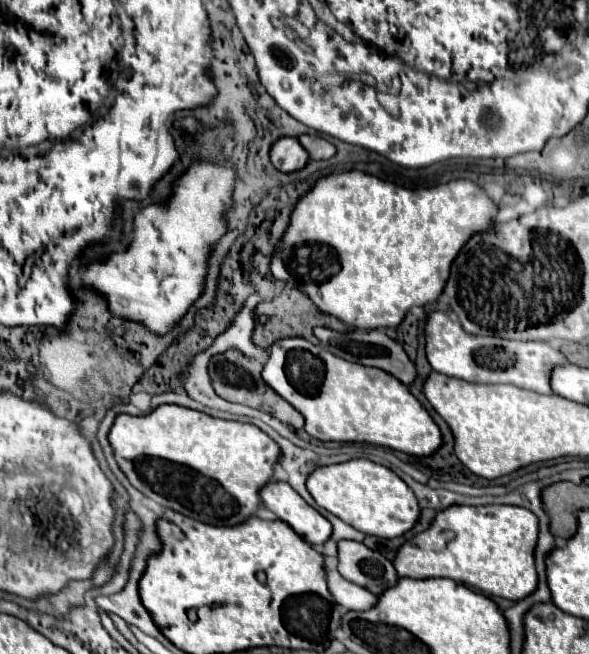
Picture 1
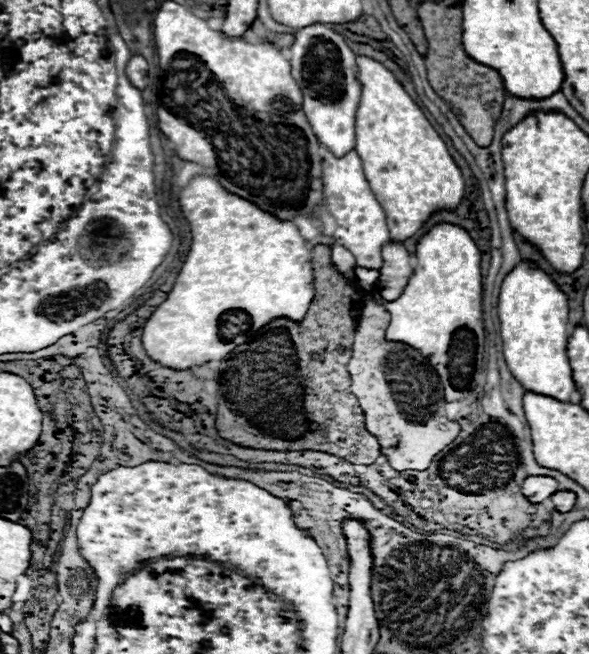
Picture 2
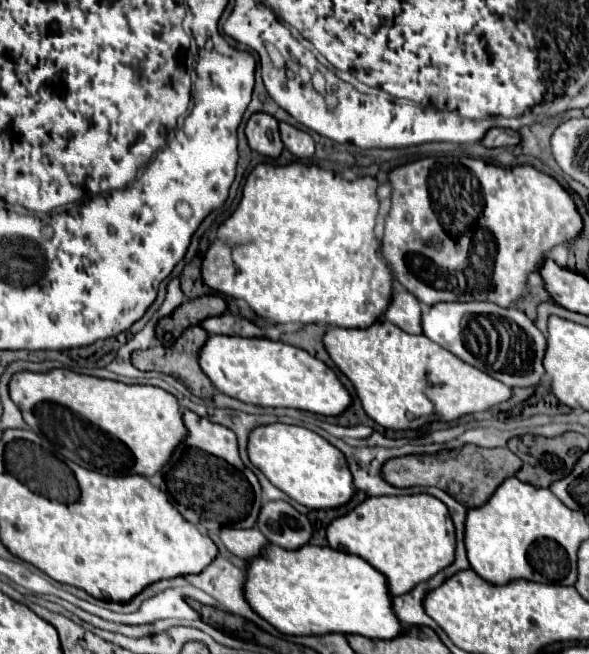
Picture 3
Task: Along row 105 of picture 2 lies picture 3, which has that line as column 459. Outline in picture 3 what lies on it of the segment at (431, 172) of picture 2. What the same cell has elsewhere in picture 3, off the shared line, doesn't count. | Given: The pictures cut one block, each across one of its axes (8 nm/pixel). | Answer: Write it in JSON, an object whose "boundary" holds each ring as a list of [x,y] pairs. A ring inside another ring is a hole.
{"boundary":[[[388,320],[362,330],[328,328],[322,342],[332,362],[354,384],[364,412],[384,428],[412,430],[434,420],[450,422],[510,398],[510,388],[500,380],[462,362],[424,334],[408,334]]]}

